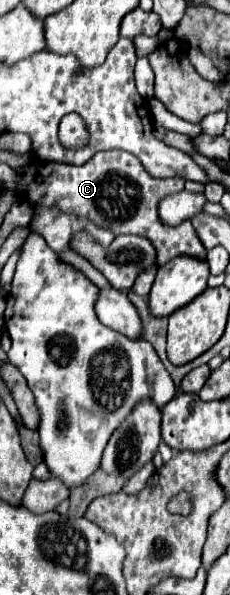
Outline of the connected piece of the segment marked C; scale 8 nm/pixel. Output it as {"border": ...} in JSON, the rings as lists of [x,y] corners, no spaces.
{"border":[[[110,149],[96,153],[86,165],[66,165],[66,163],[42,163],[34,161],[30,167],[18,173],[16,195],[26,199],[32,207],[56,207],[64,213],[76,213],[88,217],[114,235],[140,235],[154,243],[158,265],[168,263],[174,257],[188,255],[194,259],[206,259],[206,249],[200,243],[192,223],[182,223],[180,227],[164,227],[156,219],[156,203],[170,193],[182,191],[184,179],[154,179],[140,159],[128,151]]]}

